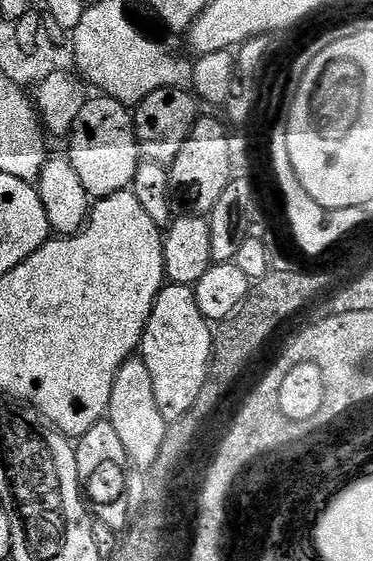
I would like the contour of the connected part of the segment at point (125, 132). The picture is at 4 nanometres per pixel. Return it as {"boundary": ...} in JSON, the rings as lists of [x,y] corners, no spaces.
{"boundary":[[[104,96],[88,97],[85,108],[81,108],[73,124],[69,141],[71,147],[65,150],[66,157],[70,158],[73,172],[77,172],[81,184],[85,184],[85,192],[92,199],[108,198],[128,189],[137,176],[141,155],[135,120],[132,111],[117,100]]]}

